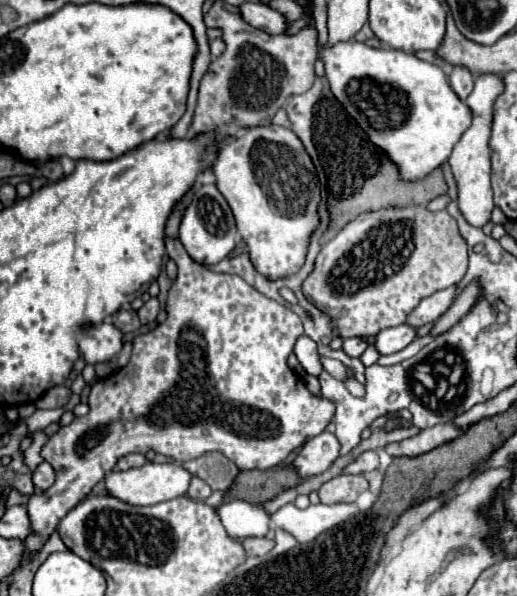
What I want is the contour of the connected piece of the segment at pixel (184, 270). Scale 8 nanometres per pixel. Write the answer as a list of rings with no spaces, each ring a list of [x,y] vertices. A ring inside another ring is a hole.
[[[165,239],[165,243],[169,257],[179,269],[167,299],[169,317],[153,331],[135,337],[127,367],[119,369],[111,379],[101,379],[91,387],[89,413],[85,417],[75,417],[41,447],[41,457],[53,465],[57,479],[43,491],[43,495],[31,495],[31,503],[27,503],[33,535],[25,539],[25,557],[41,549],[47,537],[55,531],[59,519],[81,503],[113,469],[115,461],[127,453],[147,453],[153,449],[155,453],[183,463],[201,457],[203,453],[219,451],[241,471],[271,469],[285,461],[307,439],[319,435],[333,419],[335,405],[329,399],[311,395],[305,383],[287,365],[295,341],[303,335],[299,315],[261,295],[239,275],[215,273],[205,265],[195,263],[185,253],[179,239]]]

